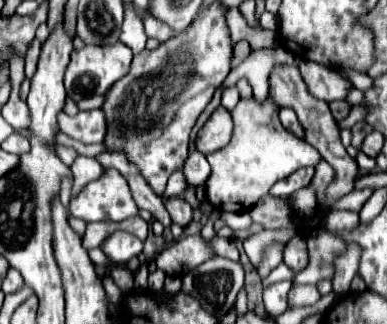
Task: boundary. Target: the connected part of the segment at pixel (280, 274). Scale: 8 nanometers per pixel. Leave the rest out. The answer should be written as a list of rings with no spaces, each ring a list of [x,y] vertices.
[[[279,264],[265,280],[263,280],[263,286],[269,286],[269,284],[273,284],[273,282],[279,282],[279,280],[293,280],[295,278],[295,270],[291,272],[285,264]]]

